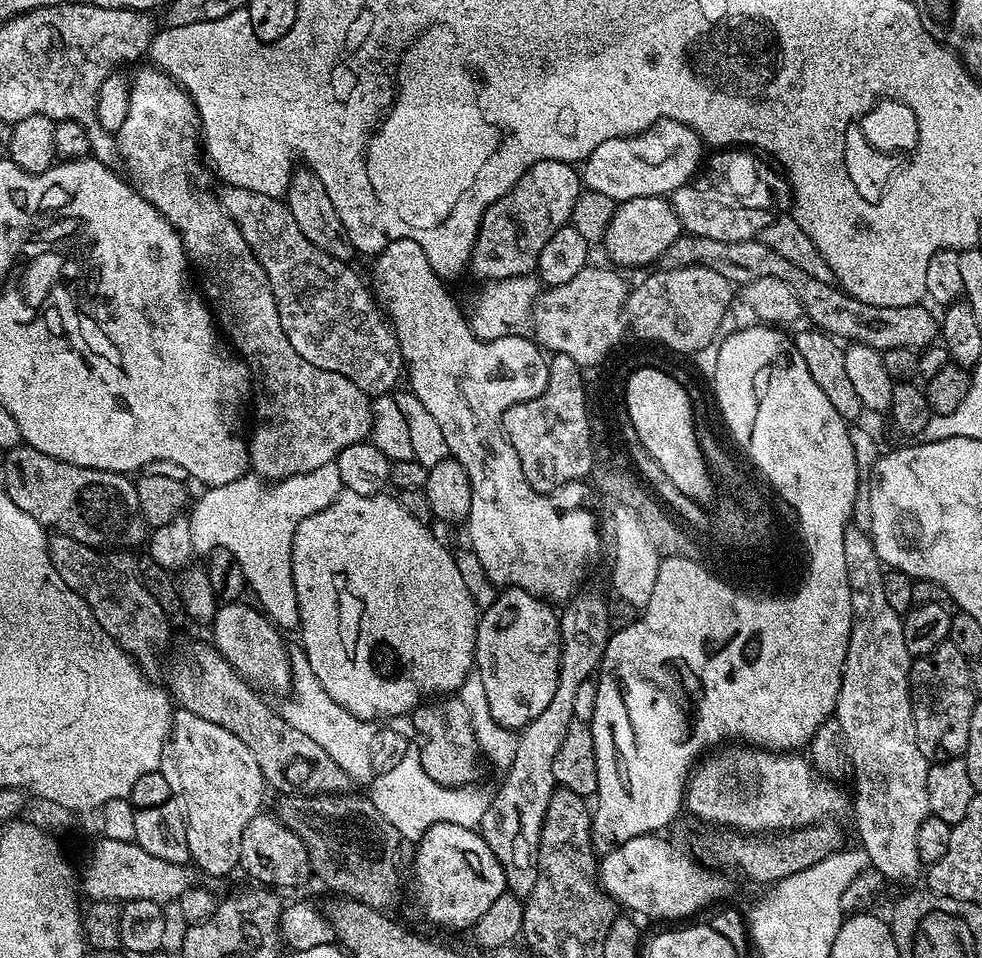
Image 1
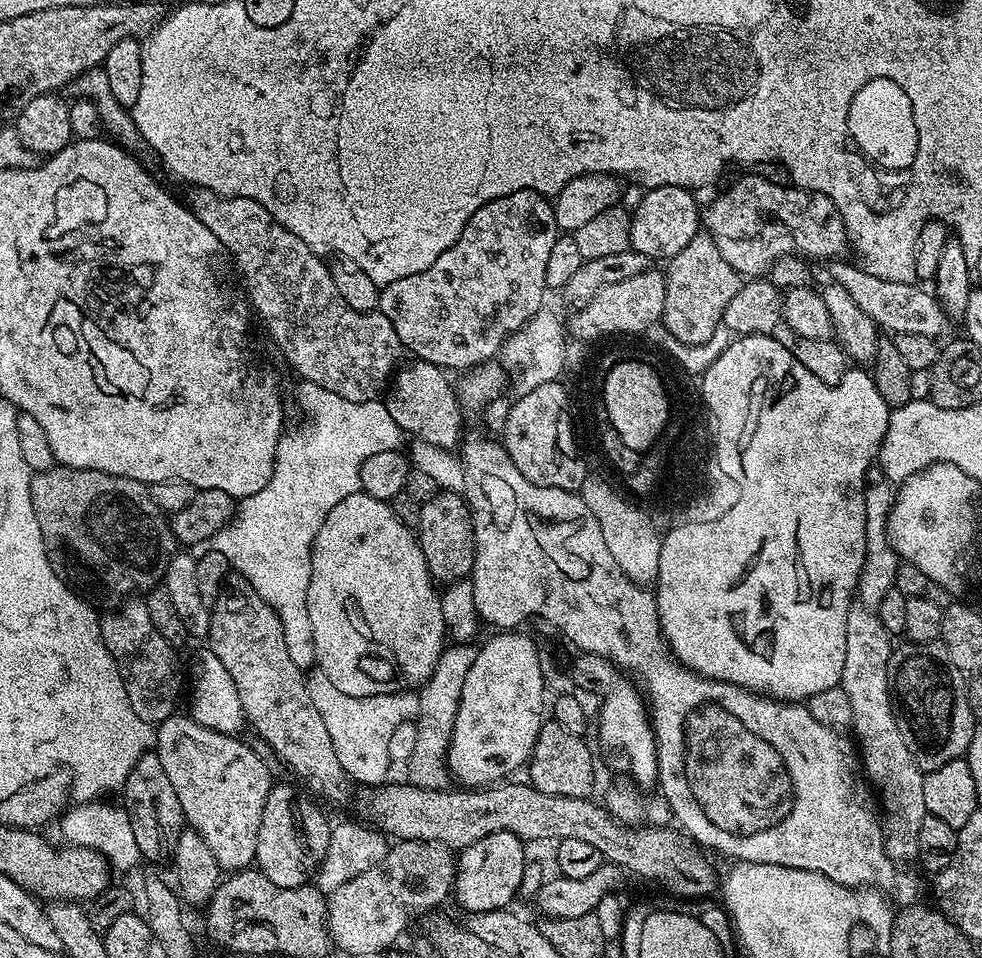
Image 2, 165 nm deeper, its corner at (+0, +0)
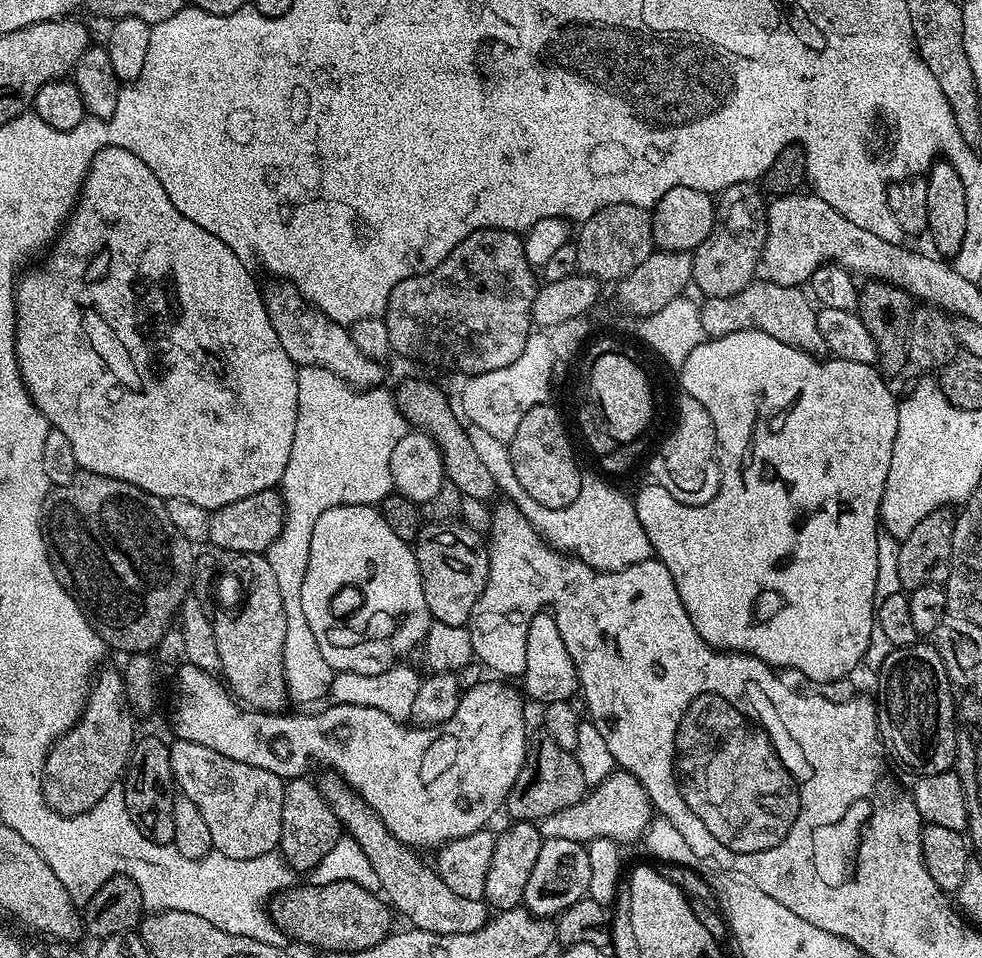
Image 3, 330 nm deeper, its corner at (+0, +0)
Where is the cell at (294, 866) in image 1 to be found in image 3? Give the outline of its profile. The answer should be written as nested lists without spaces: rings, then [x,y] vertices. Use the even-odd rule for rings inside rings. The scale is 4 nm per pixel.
[[[308,778],[289,779],[284,785],[284,809],[280,819],[278,852],[279,855],[284,857],[286,863],[290,865],[293,873],[311,873],[315,870],[322,862],[322,858],[326,858],[326,854],[330,854],[330,850],[334,850],[334,846],[340,841],[341,835],[342,829],[338,818],[334,814],[334,810],[330,810],[330,806],[326,802],[324,795],[320,793],[319,787],[315,783],[311,784]]]

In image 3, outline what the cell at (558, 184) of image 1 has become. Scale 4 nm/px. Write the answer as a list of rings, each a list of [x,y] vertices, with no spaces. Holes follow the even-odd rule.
[[[505,228],[478,230],[474,234],[462,238],[462,242],[458,242],[458,246],[454,246],[454,250],[450,250],[450,254],[446,254],[446,258],[442,258],[442,262],[438,262],[438,266],[434,266],[429,272],[406,278],[402,282],[398,282],[398,286],[394,286],[394,290],[390,290],[390,298],[388,305],[384,307],[382,319],[388,331],[388,343],[391,351],[393,353],[396,351],[400,356],[413,356],[416,360],[433,360],[434,363],[445,364],[448,368],[456,367],[460,372],[469,372],[469,377],[472,378],[481,374],[491,374],[494,370],[510,366],[510,362],[514,362],[514,358],[518,358],[518,354],[522,354],[529,335],[533,331],[532,303],[536,297],[537,287],[537,273],[528,263],[524,253],[524,241],[517,233],[508,232]]]

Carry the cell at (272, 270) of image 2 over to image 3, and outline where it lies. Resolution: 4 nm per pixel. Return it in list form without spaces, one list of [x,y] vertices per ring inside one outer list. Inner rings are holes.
[[[280,282],[277,288],[263,289],[264,305],[268,311],[270,322],[274,326],[274,334],[278,334],[278,342],[282,342],[282,350],[290,354],[292,361],[300,368],[325,368],[338,378],[342,378],[357,390],[372,390],[383,378],[380,360],[367,356],[358,350],[352,341],[352,333],[341,324],[334,324],[313,308],[300,294],[299,288],[291,282]]]

